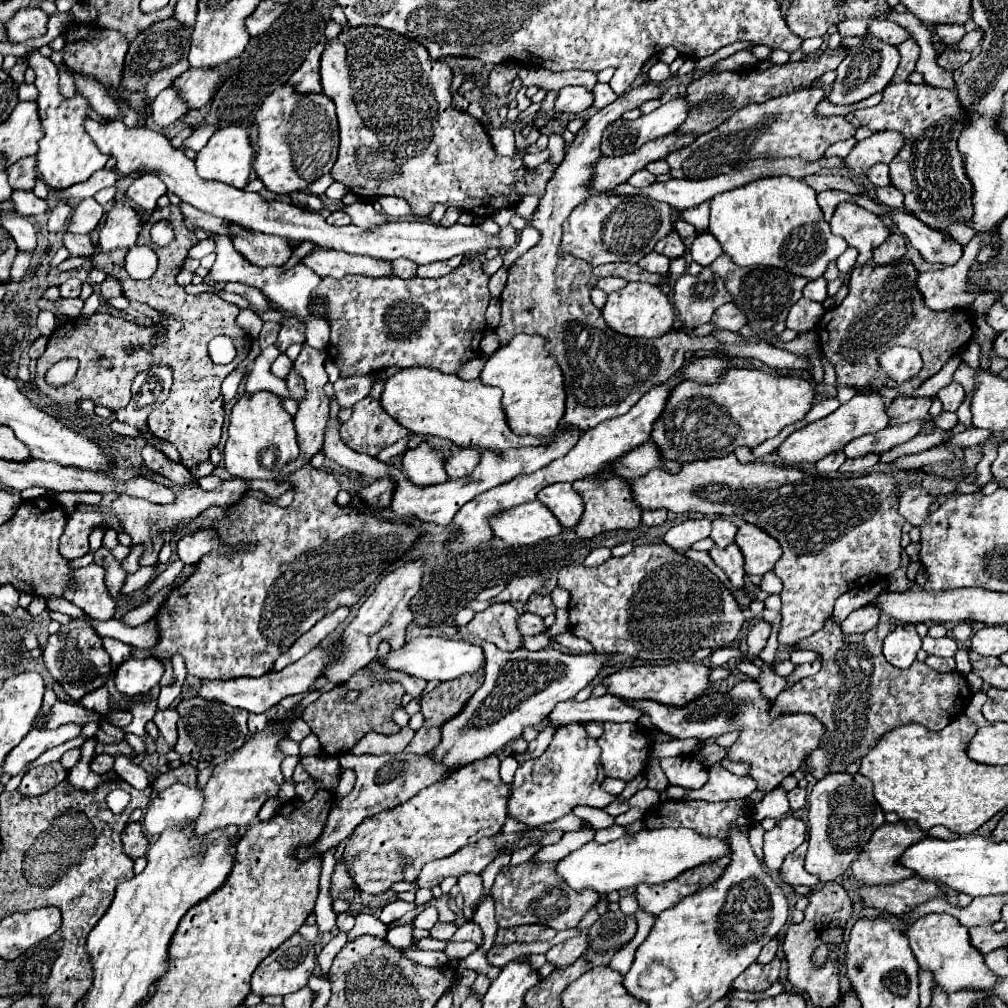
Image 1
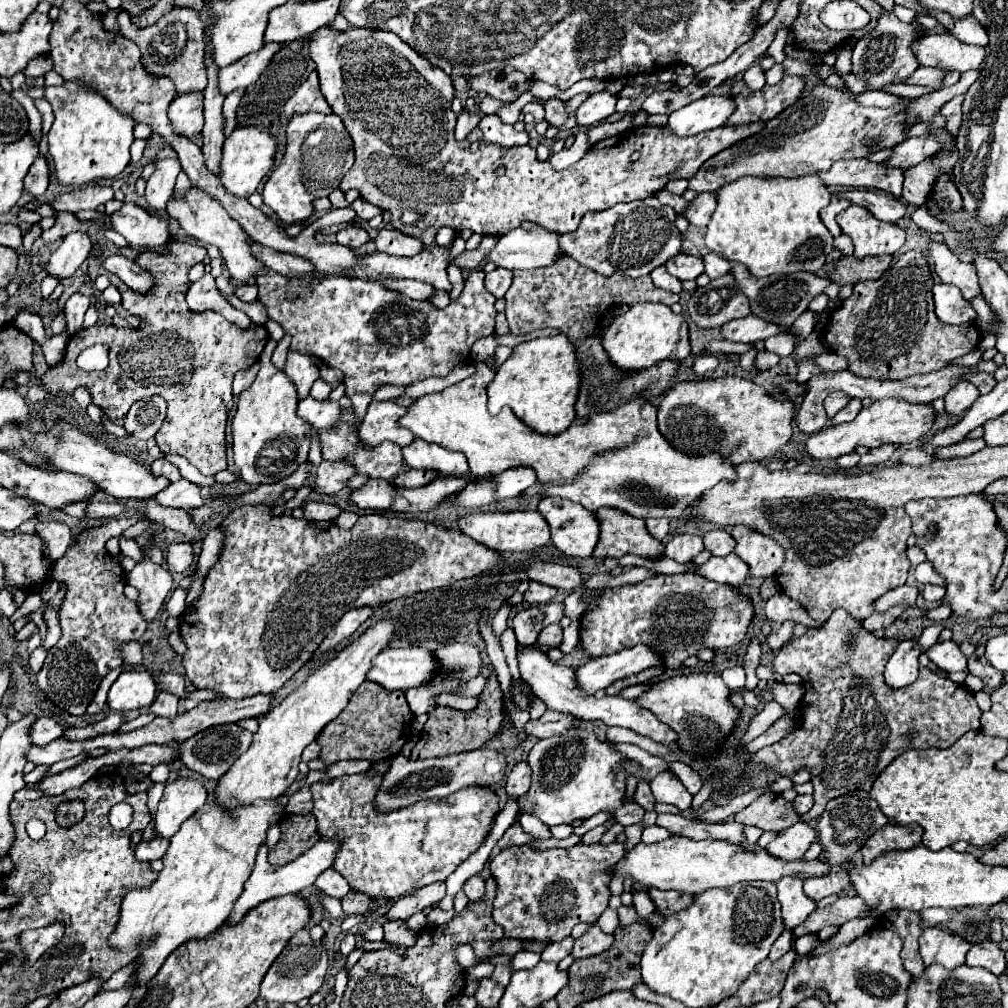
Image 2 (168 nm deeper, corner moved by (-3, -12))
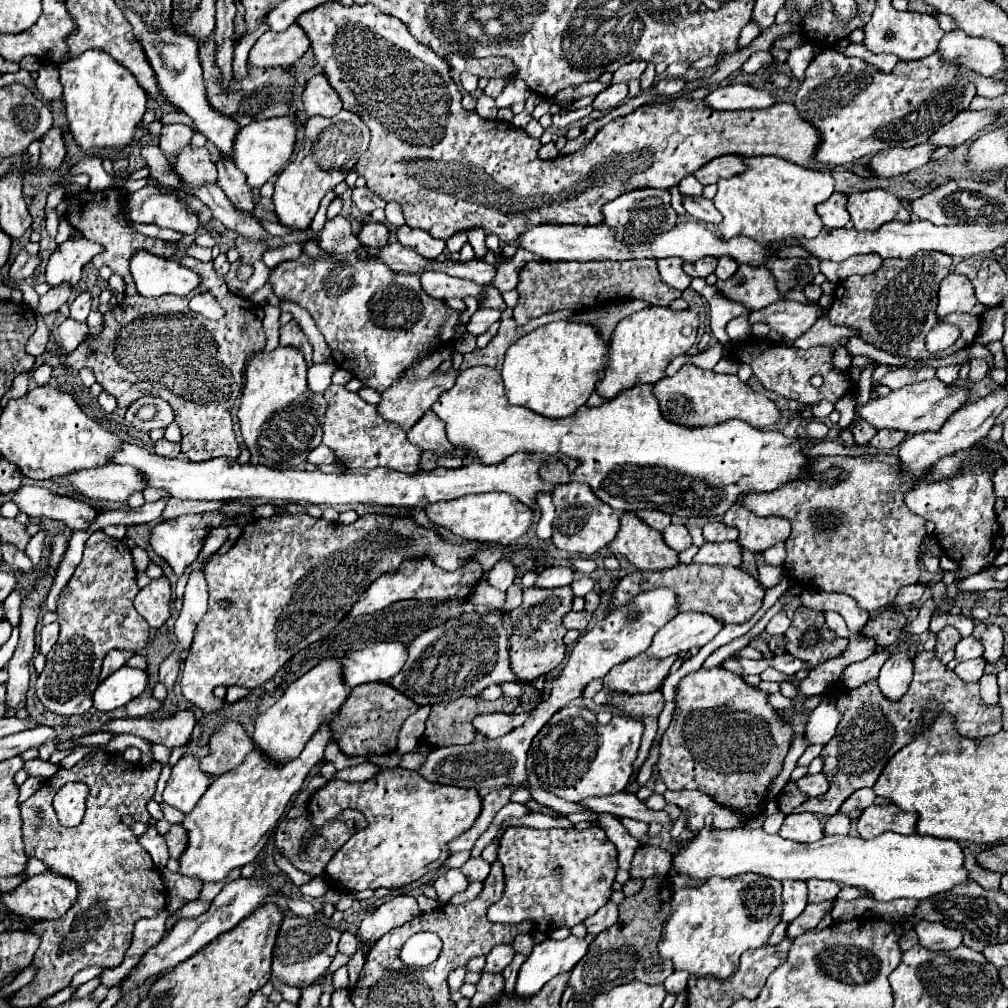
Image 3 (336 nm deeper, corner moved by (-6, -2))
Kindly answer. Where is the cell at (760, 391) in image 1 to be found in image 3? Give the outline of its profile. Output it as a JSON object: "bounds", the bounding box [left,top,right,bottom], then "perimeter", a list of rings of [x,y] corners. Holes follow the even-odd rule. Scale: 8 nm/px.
{"bounds":[653,363,781,429],"perimeter":[[[689,363],[683,365],[675,375],[655,383],[653,395],[659,401],[663,417],[667,417],[671,423],[687,427],[703,427],[703,425],[723,423],[729,419],[741,419],[757,429],[767,429],[775,425],[777,419],[781,417],[773,401],[769,401],[761,393],[751,391],[751,387],[739,381],[737,375],[717,375],[713,371]]]}

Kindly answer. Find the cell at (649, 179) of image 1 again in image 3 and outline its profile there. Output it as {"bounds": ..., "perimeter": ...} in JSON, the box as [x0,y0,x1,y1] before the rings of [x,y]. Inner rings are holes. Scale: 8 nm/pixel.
{"bounds":[683,197,721,225],"perimeter":[[[683,197],[683,207],[697,221],[711,223],[711,225],[719,225],[719,221],[721,221],[721,213],[715,209],[713,201],[709,201],[705,197]]]}

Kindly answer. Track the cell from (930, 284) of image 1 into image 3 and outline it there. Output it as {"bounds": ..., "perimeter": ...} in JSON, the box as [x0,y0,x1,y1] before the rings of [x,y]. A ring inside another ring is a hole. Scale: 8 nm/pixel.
{"bounds":[937,273,987,317],"perimeter":[[[949,273],[941,285],[939,285],[939,305],[937,305],[937,315],[945,317],[949,313],[969,313],[969,315],[981,315],[987,311],[987,307],[983,307],[973,291],[971,281],[965,275],[957,275],[957,273]]]}

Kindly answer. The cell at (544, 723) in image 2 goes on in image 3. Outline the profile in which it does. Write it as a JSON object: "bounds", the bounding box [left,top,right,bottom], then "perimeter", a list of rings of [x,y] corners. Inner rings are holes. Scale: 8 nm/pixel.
{"bounds":[473,713,529,739],"perimeter":[[[487,713],[487,715],[479,715],[473,719],[473,727],[477,733],[481,733],[487,739],[497,739],[509,731],[513,731],[519,723],[523,723],[527,719],[529,713]]]}

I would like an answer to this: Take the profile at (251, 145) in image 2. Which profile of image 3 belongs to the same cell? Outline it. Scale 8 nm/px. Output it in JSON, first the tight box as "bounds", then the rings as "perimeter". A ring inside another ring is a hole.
{"bounds":[235,117,297,187],"perimeter":[[[275,117],[267,121],[255,121],[243,127],[235,139],[235,165],[247,175],[251,187],[261,187],[271,177],[279,175],[293,155],[297,141],[297,127],[289,117]]]}

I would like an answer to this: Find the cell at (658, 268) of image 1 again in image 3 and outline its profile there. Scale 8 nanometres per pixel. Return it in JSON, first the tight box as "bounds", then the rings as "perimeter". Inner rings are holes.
{"bounds":[657,259,691,291],"perimeter":[[[661,259],[661,261],[657,261],[657,267],[661,273],[661,279],[667,285],[671,285],[673,289],[685,291],[689,287],[691,277],[683,275],[683,261],[681,259]]]}

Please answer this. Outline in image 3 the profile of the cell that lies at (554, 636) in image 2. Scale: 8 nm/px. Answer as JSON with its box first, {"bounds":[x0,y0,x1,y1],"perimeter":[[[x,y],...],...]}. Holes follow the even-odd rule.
{"bounds":[565,611,591,631],"perimeter":[[[571,611],[571,613],[565,617],[565,627],[567,627],[567,629],[585,631],[587,625],[589,625],[589,621],[591,621],[591,613],[587,613],[587,611],[579,611],[579,613]]]}

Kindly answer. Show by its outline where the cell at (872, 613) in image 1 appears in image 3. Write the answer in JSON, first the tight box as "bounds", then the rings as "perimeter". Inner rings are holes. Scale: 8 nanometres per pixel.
{"bounds":[895,583,925,605],"perimeter":[[[915,583],[915,585],[907,585],[903,589],[899,589],[899,595],[895,599],[897,605],[911,605],[911,603],[917,603],[921,601],[925,593],[925,585],[923,583]]]}

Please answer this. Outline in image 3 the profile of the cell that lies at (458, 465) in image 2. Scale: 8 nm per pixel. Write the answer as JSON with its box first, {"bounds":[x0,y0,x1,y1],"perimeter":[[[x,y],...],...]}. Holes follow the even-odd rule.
{"bounds":[407,411,455,455],"perimeter":[[[425,411],[425,415],[415,423],[415,427],[407,431],[407,439],[413,445],[419,445],[437,455],[449,455],[455,449],[447,439],[443,421],[433,411]]]}

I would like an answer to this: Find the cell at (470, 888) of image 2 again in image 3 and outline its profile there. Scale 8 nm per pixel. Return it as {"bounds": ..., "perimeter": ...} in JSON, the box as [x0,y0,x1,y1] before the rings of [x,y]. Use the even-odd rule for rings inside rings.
{"bounds":[461,857,489,881],"perimeter":[[[471,857],[465,865],[461,865],[461,873],[469,879],[469,881],[485,881],[489,875],[489,863],[483,861],[481,857]]]}

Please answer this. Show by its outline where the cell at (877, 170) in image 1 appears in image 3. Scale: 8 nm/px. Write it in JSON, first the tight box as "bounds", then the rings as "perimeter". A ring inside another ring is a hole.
{"bounds":[867,143,937,177],"perimeter":[[[923,143],[923,145],[909,147],[909,149],[881,151],[879,155],[873,155],[867,165],[879,177],[895,177],[895,175],[903,175],[903,173],[909,173],[913,169],[927,165],[935,149],[937,145]]]}

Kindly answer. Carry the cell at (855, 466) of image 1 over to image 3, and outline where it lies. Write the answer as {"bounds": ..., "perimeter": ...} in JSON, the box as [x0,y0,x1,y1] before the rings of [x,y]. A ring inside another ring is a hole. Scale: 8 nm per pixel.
{"bounds":[869,431,907,449],"perimeter":[[[877,431],[877,435],[869,441],[869,445],[875,449],[893,449],[905,437],[907,437],[907,433],[903,433],[903,431]]]}

